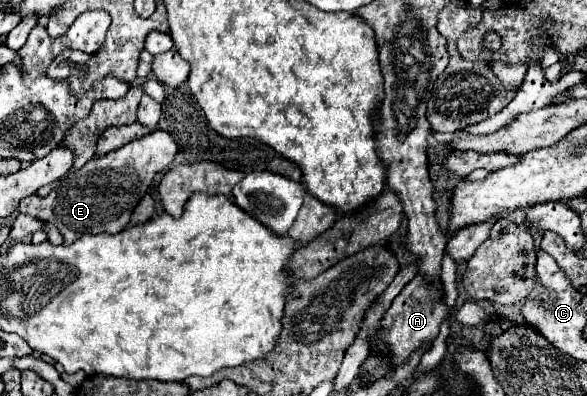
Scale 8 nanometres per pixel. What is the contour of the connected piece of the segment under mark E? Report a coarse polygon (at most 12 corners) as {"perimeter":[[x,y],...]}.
{"perimeter":[[156,129],[70,171],[20,213],[64,245],[120,233],[178,145]]}

